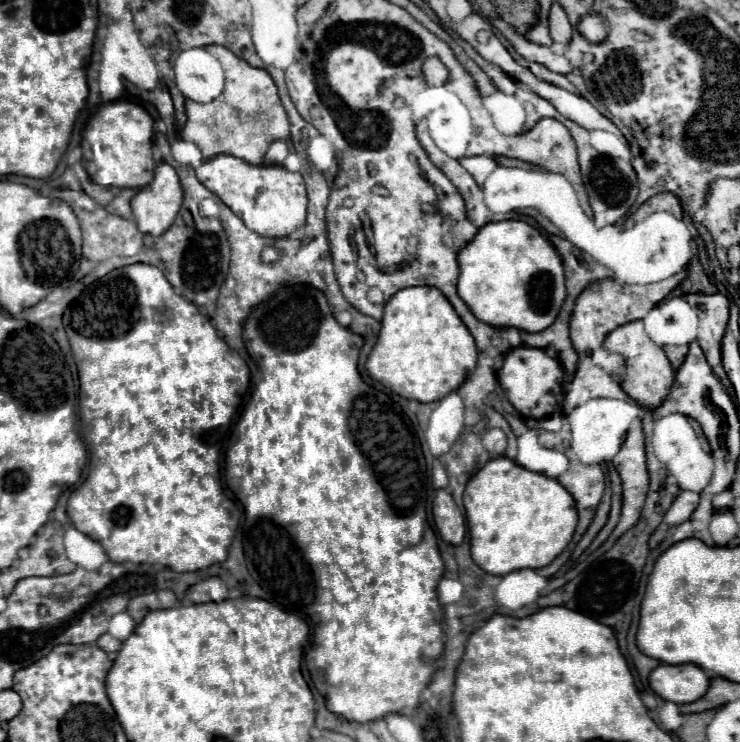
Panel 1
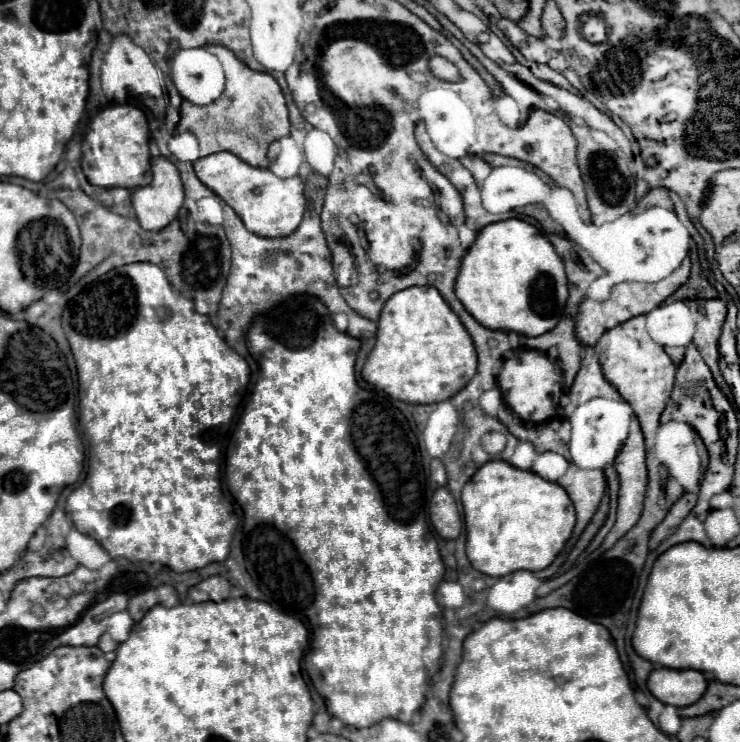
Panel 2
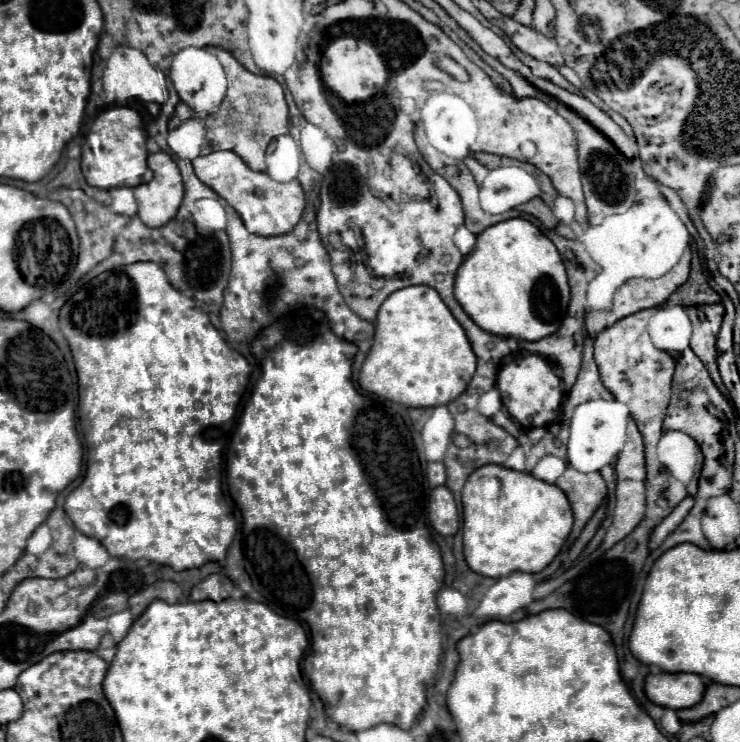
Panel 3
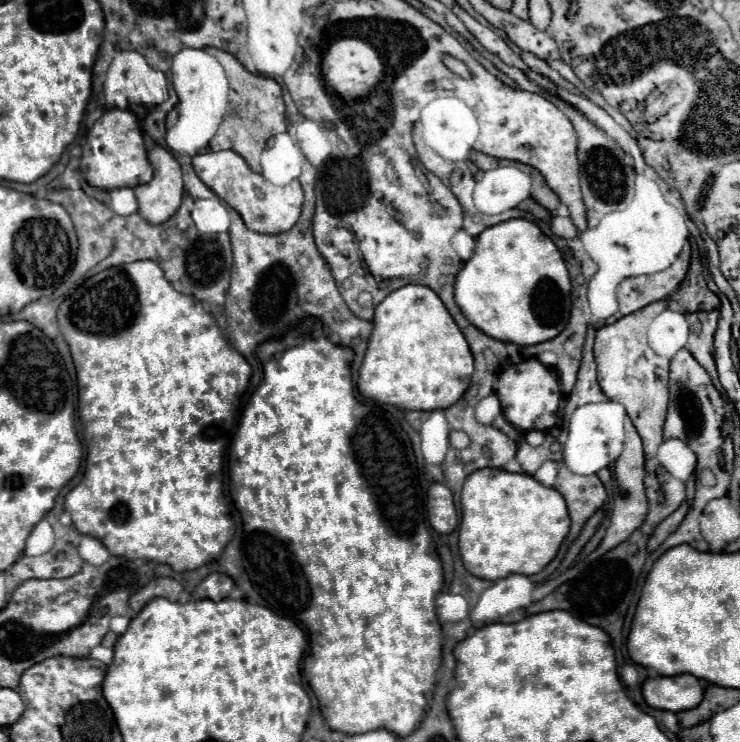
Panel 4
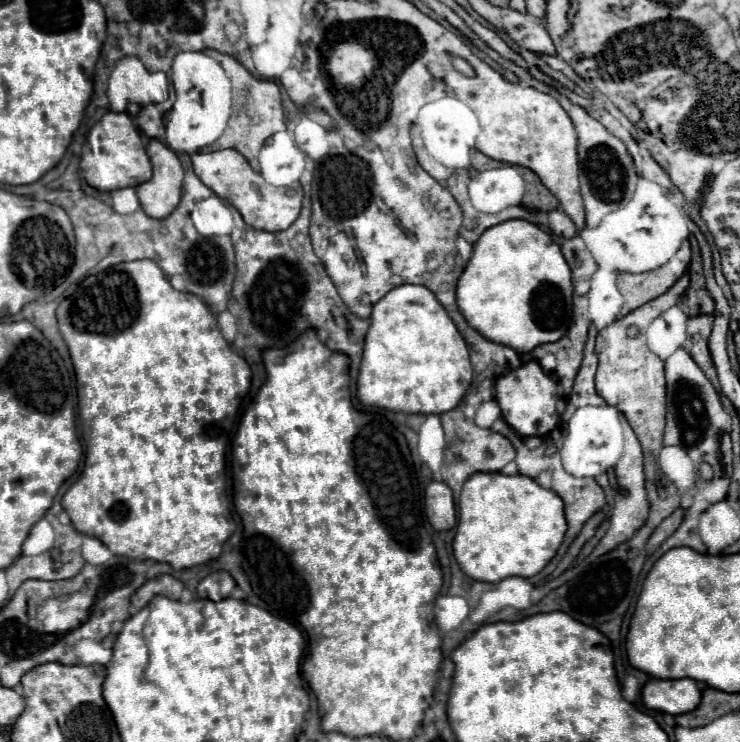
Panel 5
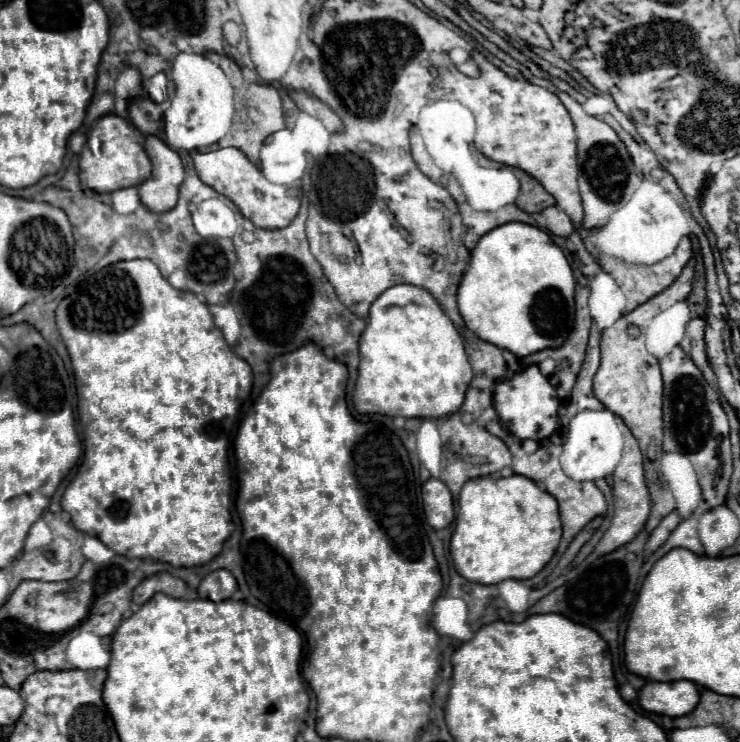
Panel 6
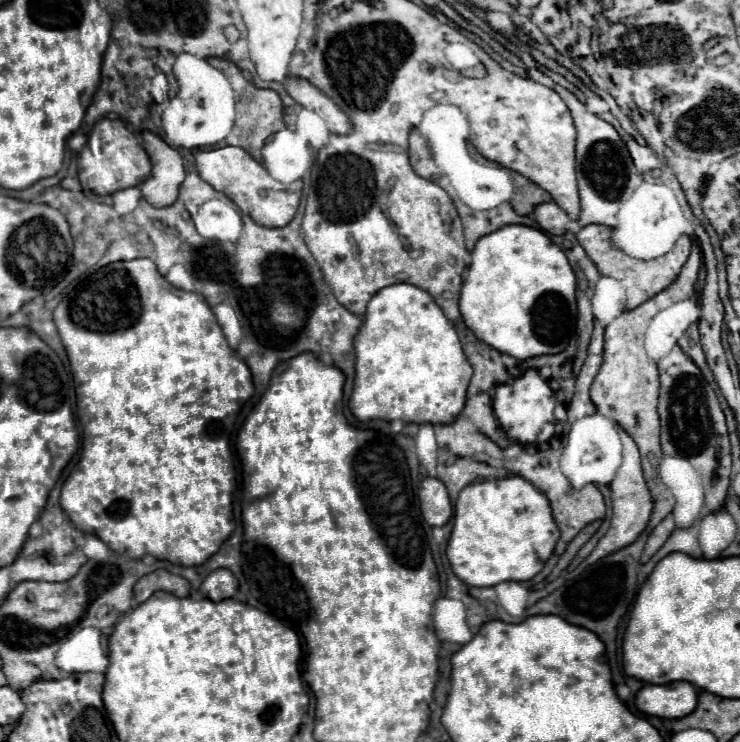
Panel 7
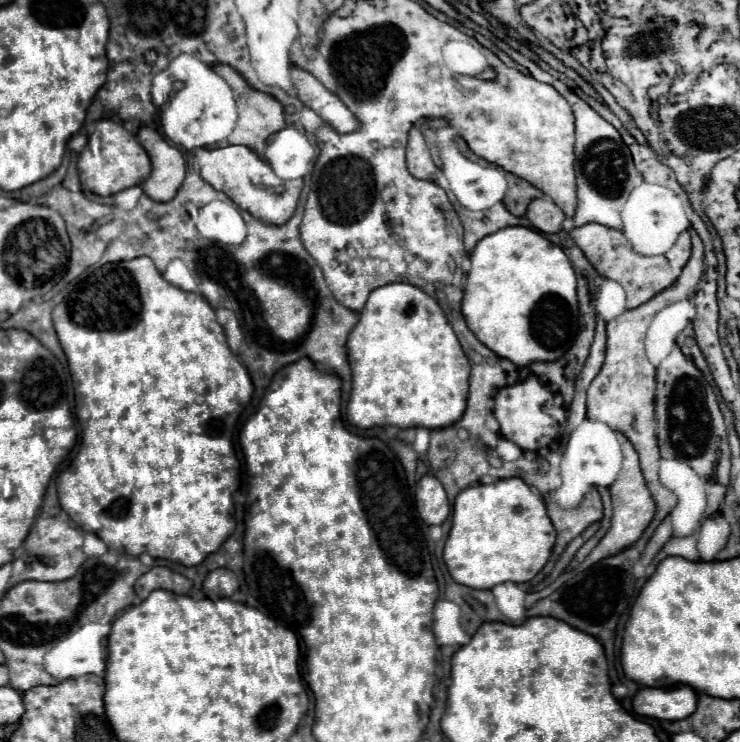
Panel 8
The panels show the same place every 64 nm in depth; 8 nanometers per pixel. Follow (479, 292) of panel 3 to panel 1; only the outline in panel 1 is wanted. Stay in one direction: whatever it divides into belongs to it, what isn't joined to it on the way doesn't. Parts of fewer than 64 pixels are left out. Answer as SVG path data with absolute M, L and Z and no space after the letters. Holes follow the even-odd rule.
M522 220L490 222L458 254L458 292L470 312L494 328L542 332L558 316L566 298L564 268L554 246Z

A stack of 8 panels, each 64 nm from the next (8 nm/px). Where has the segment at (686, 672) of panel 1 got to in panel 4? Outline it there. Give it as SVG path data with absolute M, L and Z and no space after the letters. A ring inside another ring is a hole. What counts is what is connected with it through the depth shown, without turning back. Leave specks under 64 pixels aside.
M680 674L680 676L656 676L648 678L642 684L642 696L648 706L682 712L688 708L696 708L700 704L704 690L696 676Z

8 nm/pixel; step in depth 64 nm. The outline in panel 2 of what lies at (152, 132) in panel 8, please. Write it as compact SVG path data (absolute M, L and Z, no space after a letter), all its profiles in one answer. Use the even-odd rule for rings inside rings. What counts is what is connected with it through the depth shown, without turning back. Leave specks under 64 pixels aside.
M152 158L152 172L152 182L134 190L132 206L140 226L158 232L176 218L184 202L184 188L178 168L168 158Z

